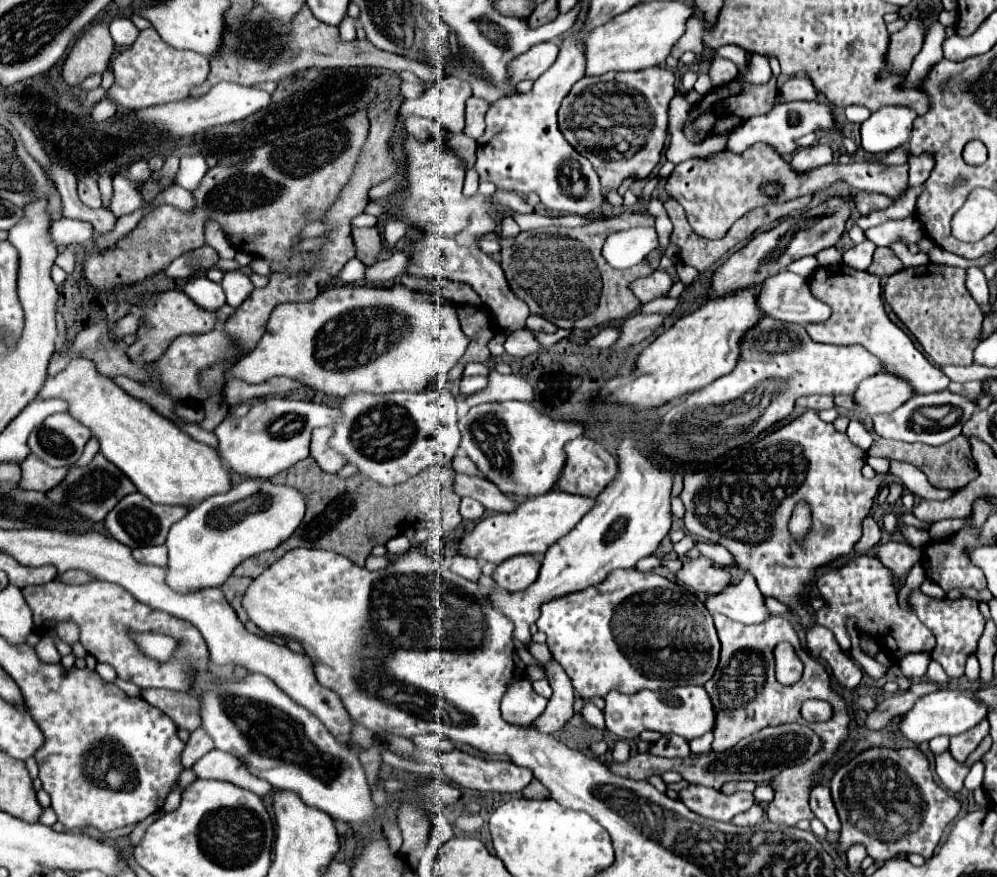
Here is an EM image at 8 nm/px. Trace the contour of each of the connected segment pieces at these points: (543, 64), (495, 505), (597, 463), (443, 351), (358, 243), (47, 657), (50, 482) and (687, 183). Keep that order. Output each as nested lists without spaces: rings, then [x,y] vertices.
[[[555,42],[535,44],[529,52],[509,64],[509,80],[513,80],[513,84],[521,80],[537,80],[557,60],[557,54],[559,46]]]
[[[457,474],[457,492],[461,492],[461,496],[469,496],[481,502],[483,508],[487,508],[489,512],[497,512],[497,514],[511,514],[519,506],[519,502],[501,494],[499,488],[489,484],[489,480],[485,478]]]
[[[575,438],[565,444],[567,464],[559,488],[567,492],[583,492],[599,496],[601,490],[617,474],[615,458],[591,438]]]
[[[403,284],[393,288],[333,286],[319,294],[315,302],[277,306],[255,350],[243,356],[231,374],[249,384],[259,384],[273,376],[287,376],[337,398],[349,392],[421,392],[433,378],[445,376],[457,364],[467,344],[469,338],[461,332],[457,314],[449,312],[449,304],[437,294],[409,290]]]
[[[375,226],[373,228],[353,228],[351,236],[353,236],[355,248],[357,248],[357,258],[365,266],[375,264],[377,262],[377,254],[383,252],[379,230]]]
[[[41,638],[41,642],[35,646],[37,648],[37,654],[39,658],[45,662],[45,664],[57,664],[61,660],[61,654],[57,652],[55,644],[51,638]]]
[[[29,454],[23,460],[23,478],[21,478],[19,486],[45,494],[45,492],[53,490],[57,484],[61,484],[65,476],[67,476],[67,468],[49,468],[49,466],[41,464],[41,460],[37,460],[37,456]]]
[[[753,144],[741,154],[721,150],[709,158],[691,158],[675,166],[666,182],[665,190],[687,212],[691,228],[703,238],[723,238],[727,230],[741,216],[753,208],[761,208],[773,202],[789,202],[799,196],[817,194],[835,182],[847,182],[855,190],[879,192],[889,198],[899,198],[909,190],[907,164],[885,166],[879,162],[851,162],[851,164],[827,164],[809,172],[795,172],[791,164],[769,144]]]

